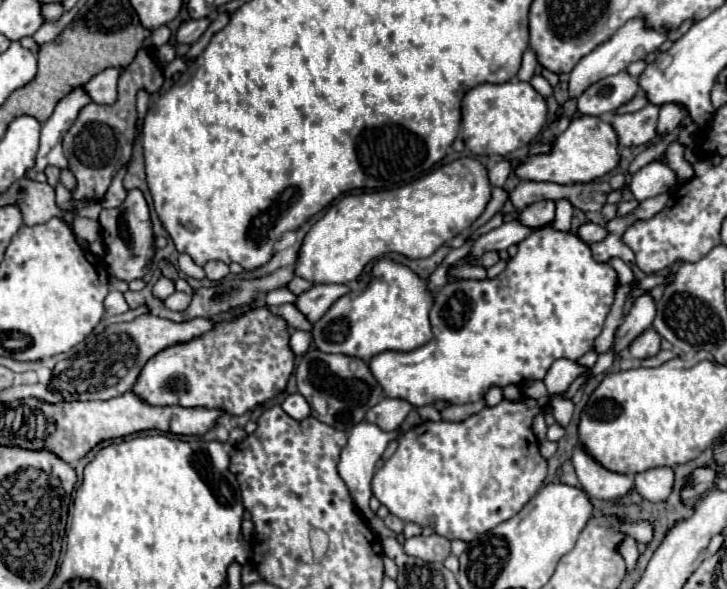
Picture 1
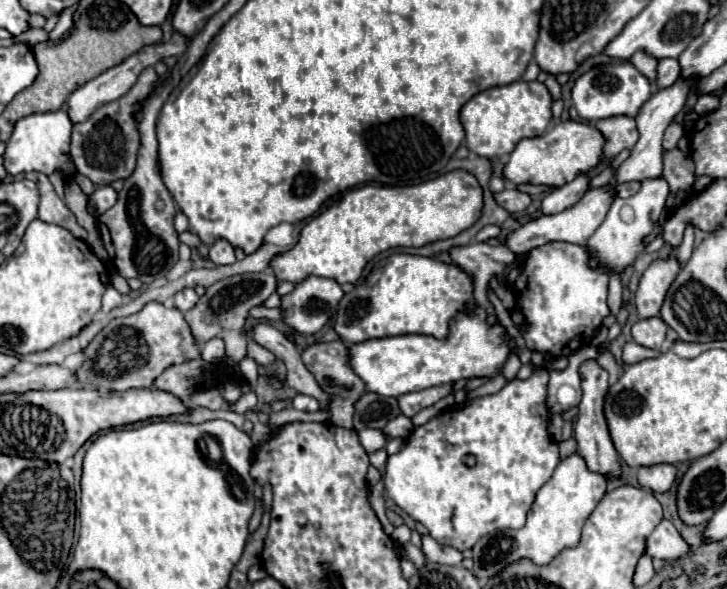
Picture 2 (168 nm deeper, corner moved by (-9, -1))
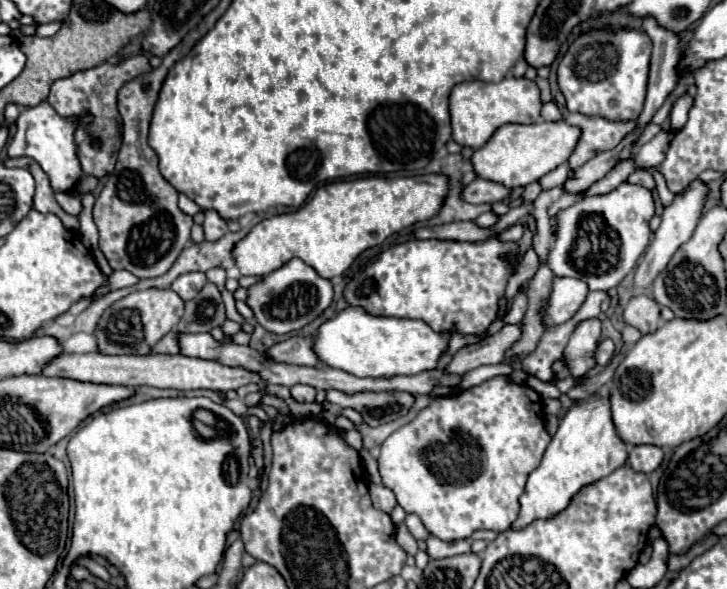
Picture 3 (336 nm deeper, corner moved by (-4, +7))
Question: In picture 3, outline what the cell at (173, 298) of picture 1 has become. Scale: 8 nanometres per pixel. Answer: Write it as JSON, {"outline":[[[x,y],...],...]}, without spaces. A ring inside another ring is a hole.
{"outline":[[[194,271],[194,273],[184,273],[184,275],[180,275],[174,283],[172,283],[172,289],[184,299],[184,301],[190,301],[190,299],[194,299],[198,293],[200,293],[200,289],[206,285],[206,275],[204,273],[200,273],[200,271]]]}

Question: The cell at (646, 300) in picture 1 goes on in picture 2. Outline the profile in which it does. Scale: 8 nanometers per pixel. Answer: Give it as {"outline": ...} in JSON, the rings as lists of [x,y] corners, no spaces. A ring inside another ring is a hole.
{"outline":[[[657,259],[649,265],[635,293],[635,307],[637,307],[639,319],[651,319],[659,315],[667,289],[673,283],[677,273],[679,273],[677,259],[667,259],[667,261]]]}

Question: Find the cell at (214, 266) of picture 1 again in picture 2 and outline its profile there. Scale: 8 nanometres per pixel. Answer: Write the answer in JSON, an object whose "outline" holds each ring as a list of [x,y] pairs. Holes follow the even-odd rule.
{"outline":[[[217,241],[209,247],[209,257],[215,265],[233,265],[235,259],[235,251],[227,241]]]}

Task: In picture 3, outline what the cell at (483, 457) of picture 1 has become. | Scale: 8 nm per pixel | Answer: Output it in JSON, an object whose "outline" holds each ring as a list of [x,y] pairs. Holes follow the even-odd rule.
{"outline":[[[500,375],[460,395],[434,399],[382,443],[378,465],[384,485],[394,491],[406,513],[416,513],[438,539],[456,541],[468,539],[478,529],[506,531],[518,519],[518,499],[528,473],[542,461],[550,439],[544,429],[542,397],[532,387],[516,385]],[[466,437],[474,445],[456,441]],[[452,441],[458,447],[450,451],[450,473],[432,469],[430,457],[436,451],[430,447]]]}

